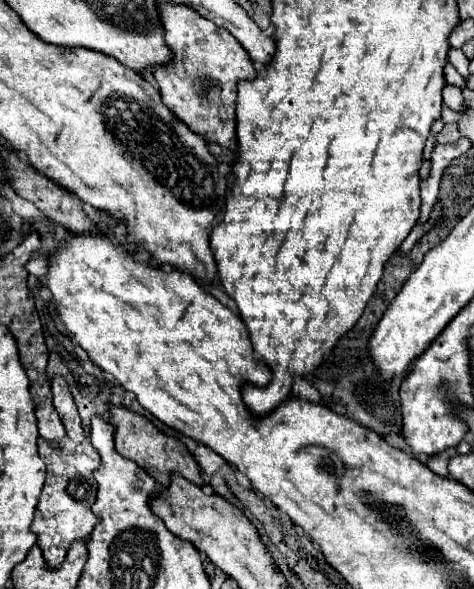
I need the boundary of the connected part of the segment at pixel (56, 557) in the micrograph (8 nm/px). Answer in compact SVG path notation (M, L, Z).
M54 376L52 394L54 394L54 408L66 428L66 436L58 442L58 450L40 450L40 456L48 466L48 476L30 528L38 536L38 546L42 548L48 566L58 568L64 562L70 544L86 538L98 522L98 518L92 514L90 508L96 500L96 480L92 474L100 464L100 454L92 448L90 440L82 430L76 404L62 376Z

